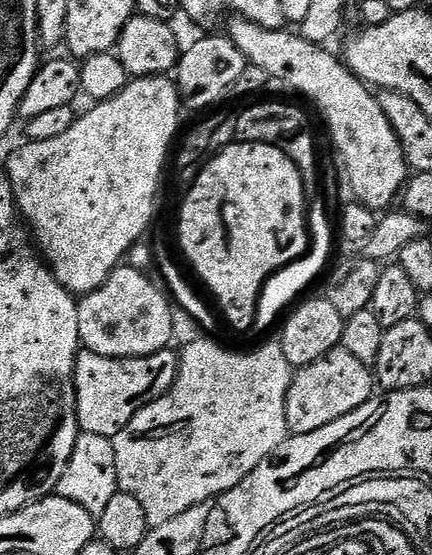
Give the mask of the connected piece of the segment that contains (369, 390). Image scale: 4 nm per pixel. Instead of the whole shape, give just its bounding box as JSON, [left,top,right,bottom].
[286,348,376,435]

